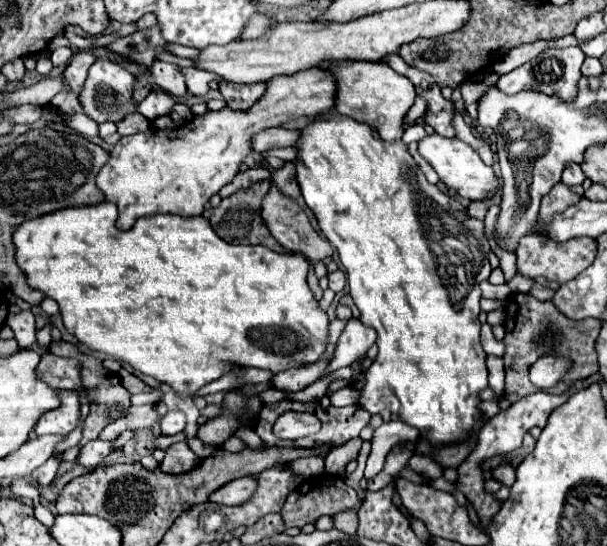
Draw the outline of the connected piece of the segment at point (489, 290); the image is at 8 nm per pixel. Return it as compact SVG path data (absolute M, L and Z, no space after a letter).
M489 281L481 283L481 291L483 291L485 299L497 299L497 301L507 299L509 293L511 293L511 289L509 289L507 283L503 283L503 285L491 285Z

